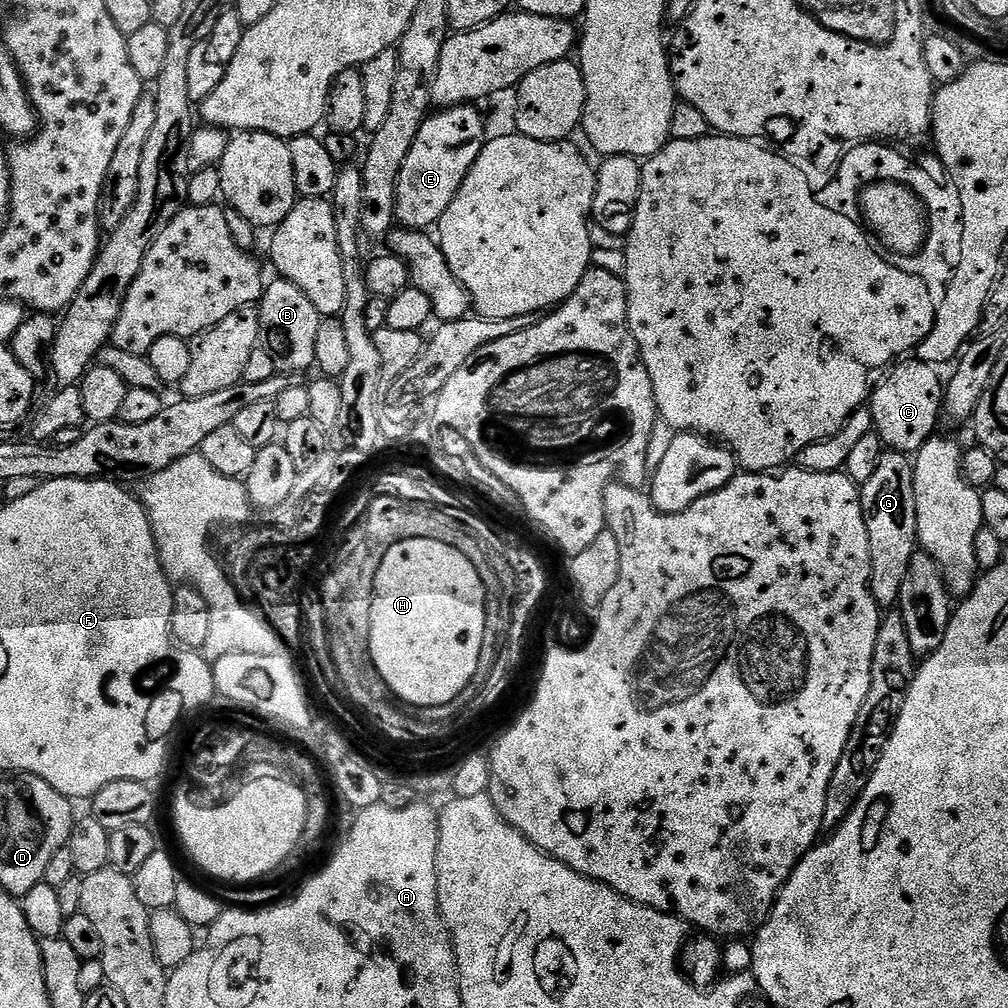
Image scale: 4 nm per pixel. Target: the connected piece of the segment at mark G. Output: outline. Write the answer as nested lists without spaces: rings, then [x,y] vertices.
[[[885,451],[874,478],[862,486],[860,493],[870,538],[872,593],[884,610],[892,610],[899,605],[902,582],[906,582],[906,570],[910,570],[910,562],[918,550],[918,510],[914,506],[912,465],[913,461],[905,453]]]

